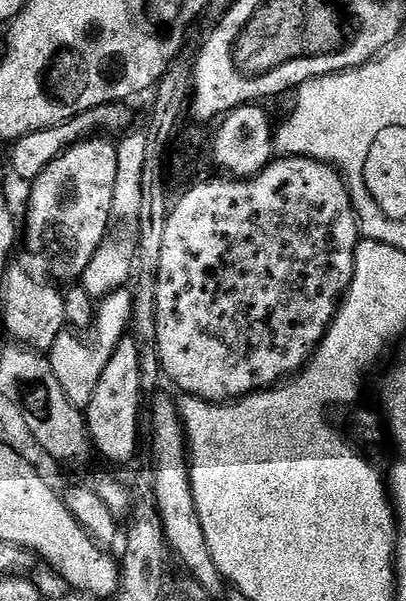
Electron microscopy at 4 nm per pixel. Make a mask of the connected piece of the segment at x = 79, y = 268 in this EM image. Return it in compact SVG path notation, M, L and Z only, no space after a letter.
M82 139L45 166L39 177L32 181L29 215L25 222L23 218L23 238L29 241L33 250L57 254L48 266L54 279L65 281L65 284L76 283L85 273L87 264L91 264L91 256L95 256L109 230L117 168L118 152L114 141Z

